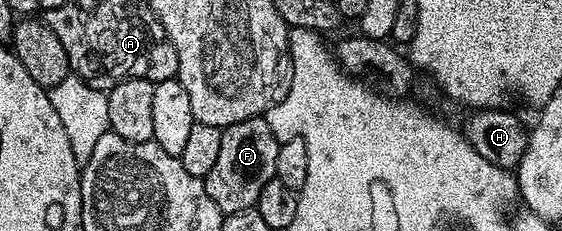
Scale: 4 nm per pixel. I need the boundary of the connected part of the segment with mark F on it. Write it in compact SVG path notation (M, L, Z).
M264 116L234 122L221 131L220 137L222 150L218 150L218 159L214 162L210 174L203 177L206 193L224 214L255 209L258 194L262 194L262 186L276 179L276 163L281 141L274 138Z

